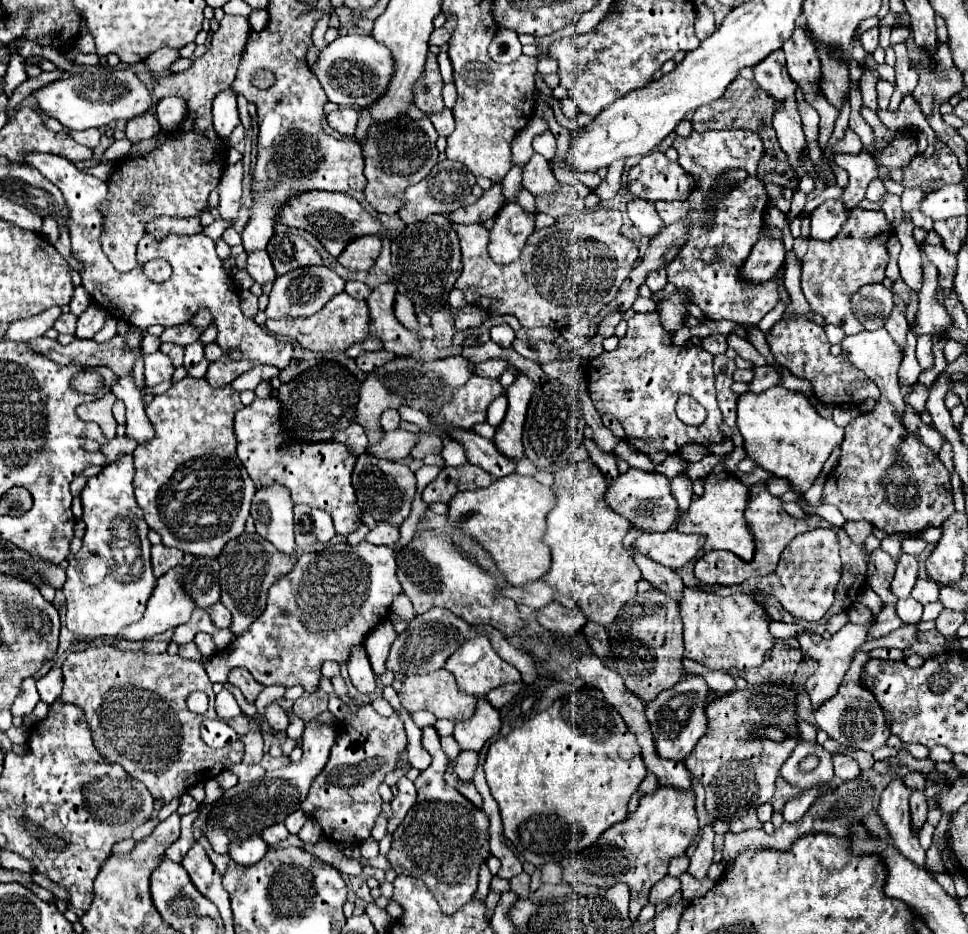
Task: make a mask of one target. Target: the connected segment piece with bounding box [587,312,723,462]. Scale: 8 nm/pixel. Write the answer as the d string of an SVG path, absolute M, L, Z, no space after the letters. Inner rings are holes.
M635 314L629 320L627 336L621 338L619 348L603 352L599 358L589 360L589 394L599 414L613 414L623 430L625 440L647 454L653 462L663 462L685 444L717 444L723 442L719 422L723 420L715 400L715 374L713 356L691 342L685 346L671 346L673 336L661 326L659 314ZM681 394L693 396L705 410L707 418L699 426L679 422L675 404Z

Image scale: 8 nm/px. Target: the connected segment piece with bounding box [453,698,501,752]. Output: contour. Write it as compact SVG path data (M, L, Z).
M479 698L475 714L465 722L455 724L453 736L459 742L461 750L479 752L485 746L485 742L499 732L499 728L501 728L499 712L485 698Z

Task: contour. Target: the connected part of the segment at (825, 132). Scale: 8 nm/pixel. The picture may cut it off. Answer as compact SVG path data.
M801 26L795 28L793 36L783 44L785 56L787 56L787 72L791 80L797 84L797 88L803 92L805 100L819 112L819 148L821 154L829 148L829 138L835 128L835 120L839 116L839 110L829 104L825 94L817 90L817 80L821 76L821 64L817 58L815 46L807 40L805 30Z

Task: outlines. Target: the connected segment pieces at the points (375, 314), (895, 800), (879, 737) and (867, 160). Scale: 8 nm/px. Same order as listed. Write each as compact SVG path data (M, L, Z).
M389 280L385 284L379 284L367 298L371 310L369 334L381 338L385 350L395 352L397 356L407 356L421 350L421 338L397 322L393 314L395 292L395 280Z
M893 778L891 784L881 792L877 812L883 820L895 848L923 868L925 850L919 840L911 836L911 816L909 816L909 794L911 790L901 782L901 778Z
M855 654L855 660L851 662L851 668L845 672L839 692L815 712L815 722L821 730L825 730L829 734L831 740L835 740L843 746L849 746L849 748L875 752L877 748L885 746L885 742L889 738L889 726L885 724L885 712L877 704L875 696L859 684L861 672L863 672L863 666L867 660L869 660L867 654Z
M863 148L859 154L837 154L835 164L845 168L849 174L849 186L843 192L843 206L851 210L865 198L869 182L879 178L879 164L867 148Z

